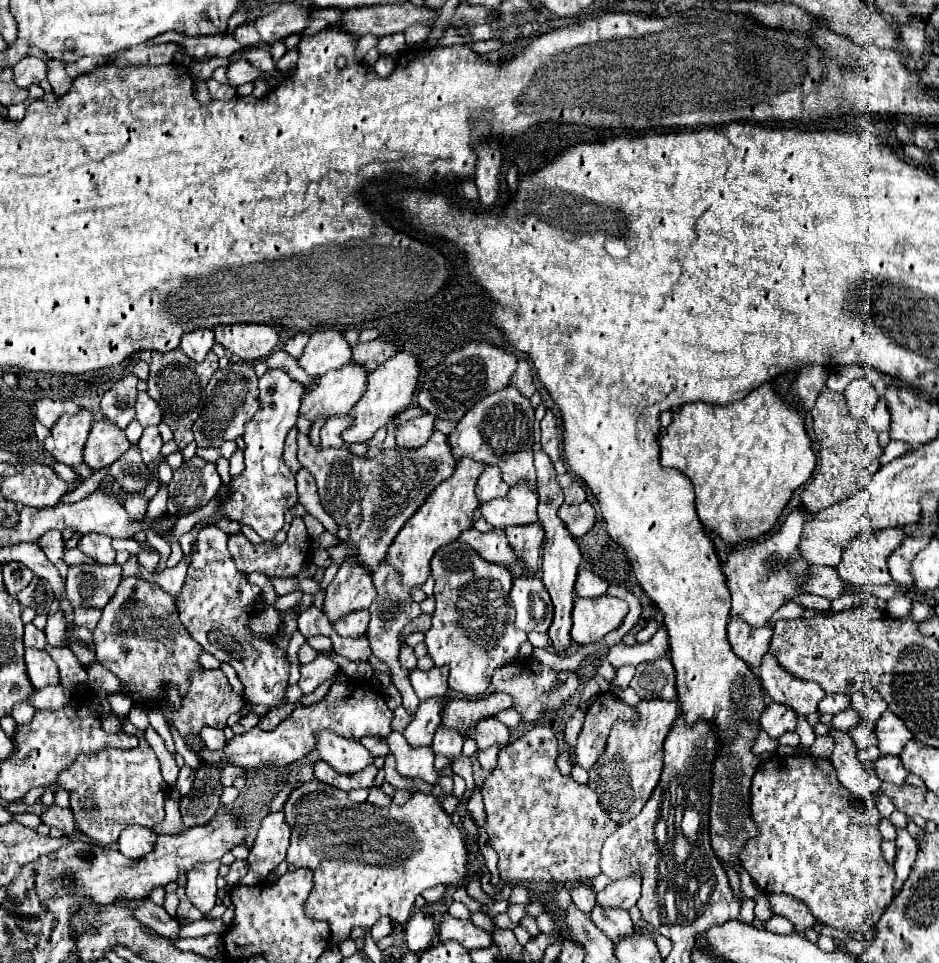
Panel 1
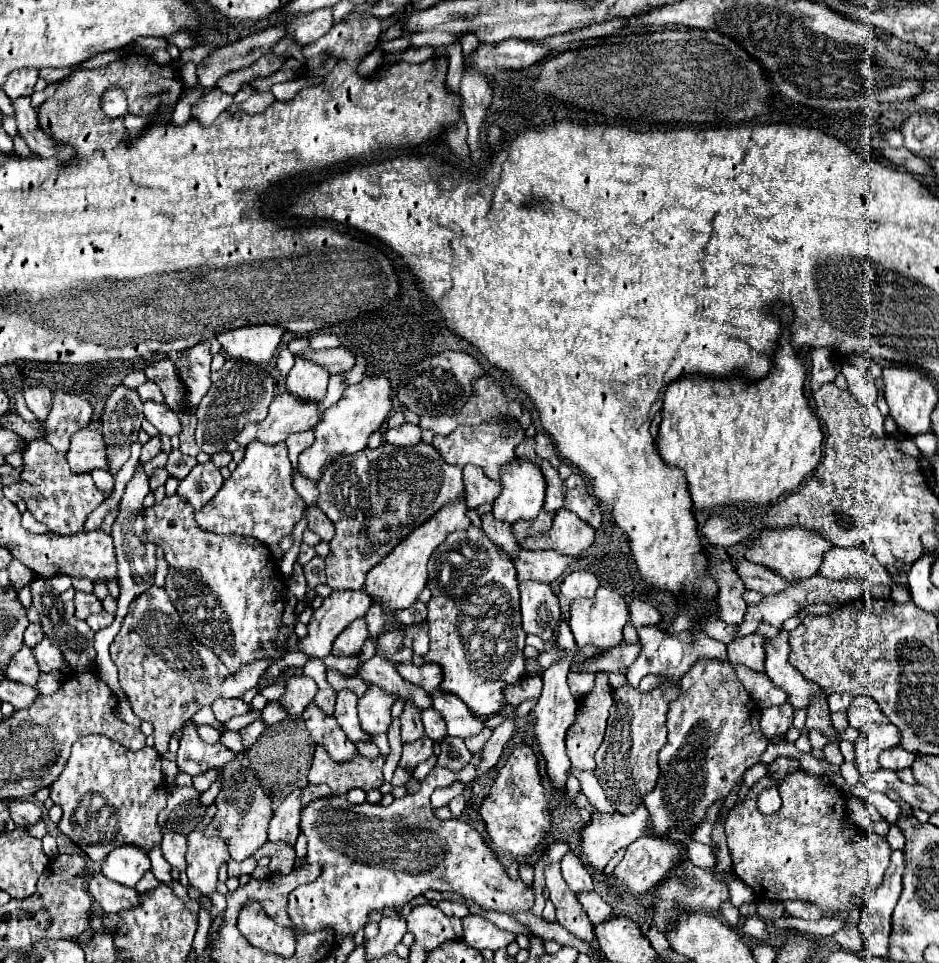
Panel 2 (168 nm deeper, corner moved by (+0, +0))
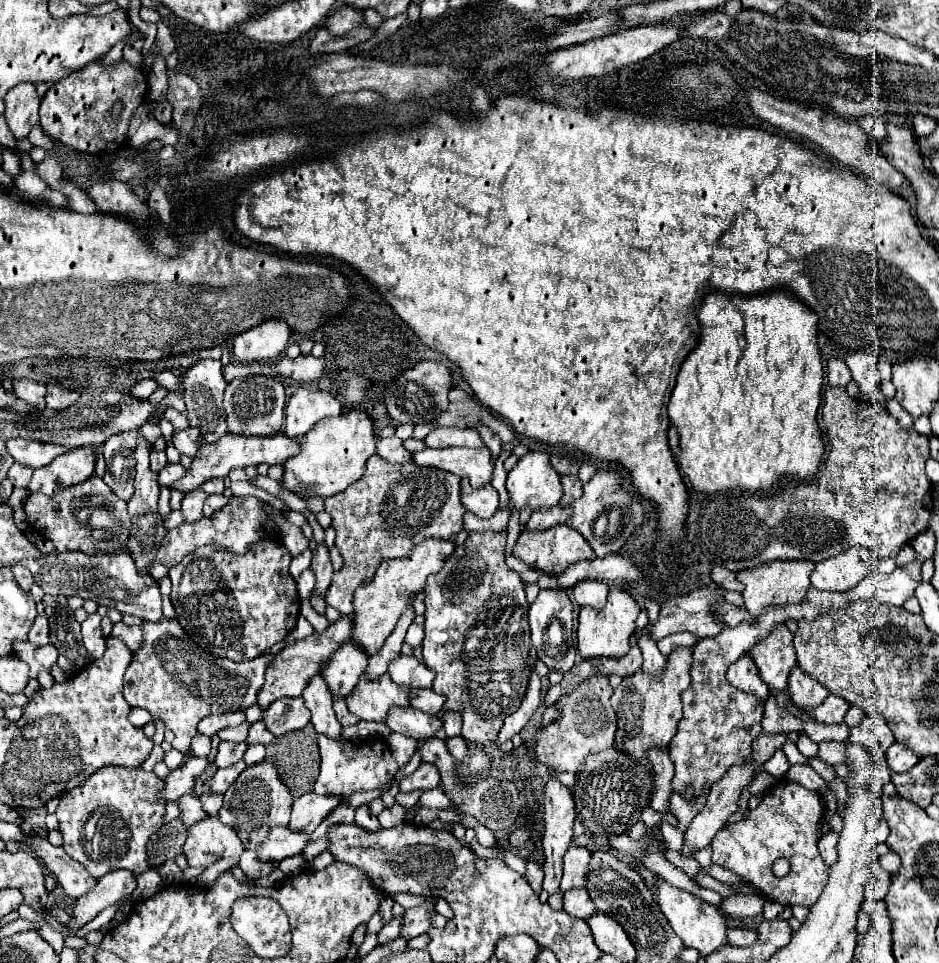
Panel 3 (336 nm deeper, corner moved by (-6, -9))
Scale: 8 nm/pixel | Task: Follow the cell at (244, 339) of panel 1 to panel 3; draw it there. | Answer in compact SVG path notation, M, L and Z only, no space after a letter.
M269 320L233 340L233 356L241 364L275 362L287 348L291 330L285 322Z

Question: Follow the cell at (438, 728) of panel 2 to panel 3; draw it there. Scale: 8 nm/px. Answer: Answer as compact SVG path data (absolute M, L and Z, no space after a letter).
M391 708L389 710L387 726L393 732L399 732L403 736L411 736L415 740L421 740L421 738L435 736L437 730L443 724L439 722L439 718L423 714L421 710L415 710L415 708L407 708L407 710L403 710L403 708Z

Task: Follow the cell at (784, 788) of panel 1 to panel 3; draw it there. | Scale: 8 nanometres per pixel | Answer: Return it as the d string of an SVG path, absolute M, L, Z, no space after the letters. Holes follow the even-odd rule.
M783 782L781 794L767 792L757 810L749 812L747 820L737 820L717 832L711 842L713 862L741 876L765 900L779 902L783 906L801 904L811 908L827 884L829 870L817 848L823 814L825 808L819 792L807 790L801 784ZM779 858L787 858L791 864L789 874L783 878L773 874L773 862Z

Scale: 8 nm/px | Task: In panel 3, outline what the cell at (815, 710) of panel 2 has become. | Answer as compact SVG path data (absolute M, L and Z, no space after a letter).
M795 668L791 672L789 682L791 682L791 688L787 688L787 692L789 692L791 700L795 704L799 704L799 706L815 708L815 706L819 706L829 696L829 692L827 692L825 686L821 686L819 682L815 682L811 676L803 674L799 668Z

